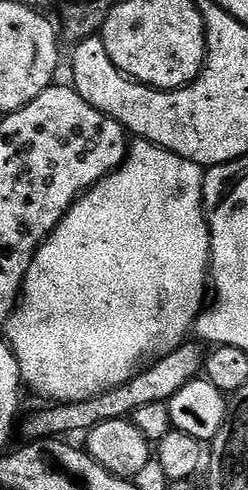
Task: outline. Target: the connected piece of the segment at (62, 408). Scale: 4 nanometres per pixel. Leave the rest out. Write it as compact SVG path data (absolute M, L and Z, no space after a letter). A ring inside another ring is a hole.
M189 340L177 346L168 354L158 357L151 368L144 367L123 385L105 390L95 397L71 403L54 403L41 409L20 421L19 434L25 442L37 439L69 436L71 432L83 434L91 428L97 427L104 420L130 417L135 411L146 404L166 402L179 392L179 388L186 386L202 373L205 364L206 351L196 341ZM194 342L194 343L193 343ZM197 346L198 347L197 347ZM147 368L147 369L146 369Z

